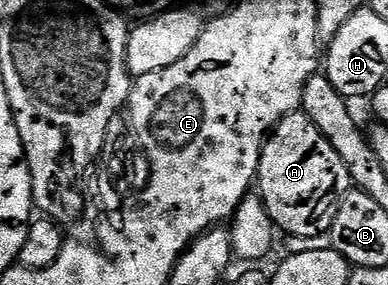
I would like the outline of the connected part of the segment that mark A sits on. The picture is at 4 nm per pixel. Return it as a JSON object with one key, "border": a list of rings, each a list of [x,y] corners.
{"border":[[[304,112],[289,114],[273,127],[265,147],[261,150],[261,159],[255,179],[256,189],[265,202],[267,212],[271,216],[274,227],[293,238],[317,238],[328,235],[335,224],[335,216],[339,212],[339,204],[343,196],[351,189],[349,169],[343,160],[339,160],[339,152],[331,148],[329,141]]]}

